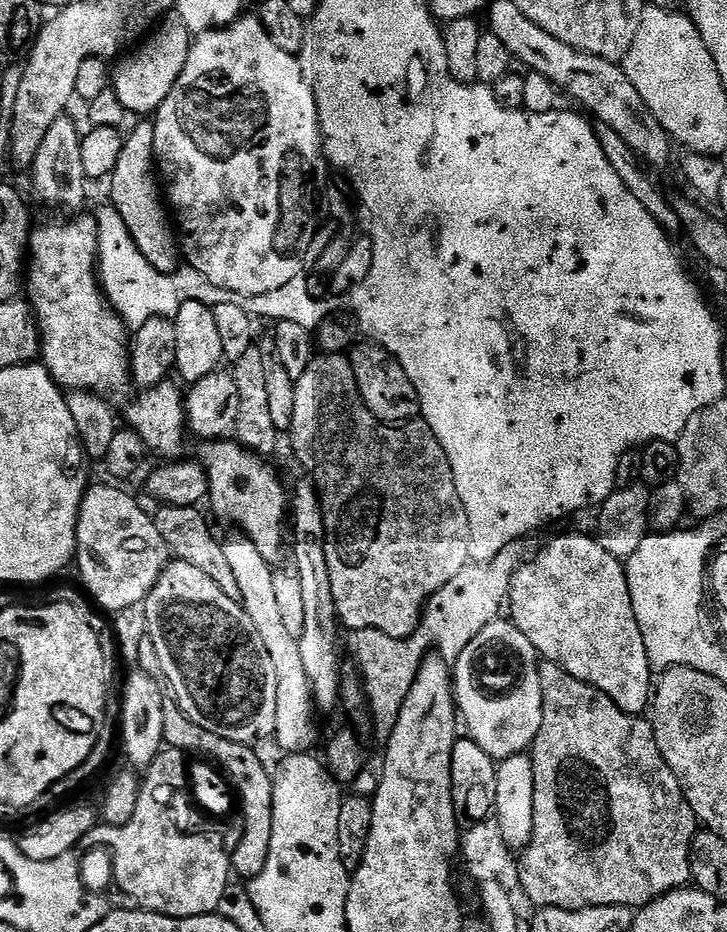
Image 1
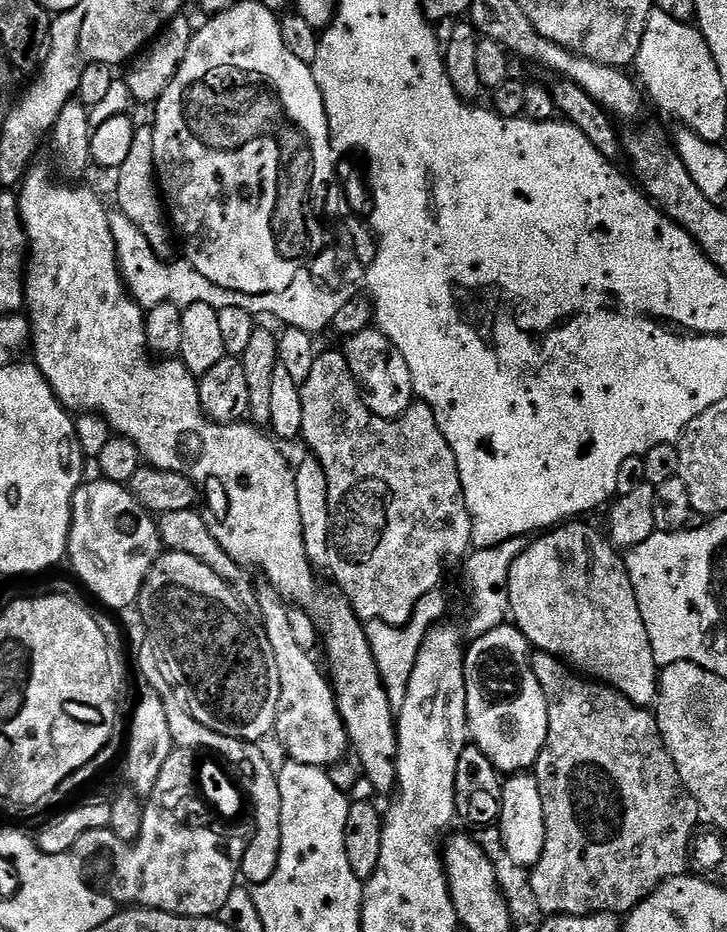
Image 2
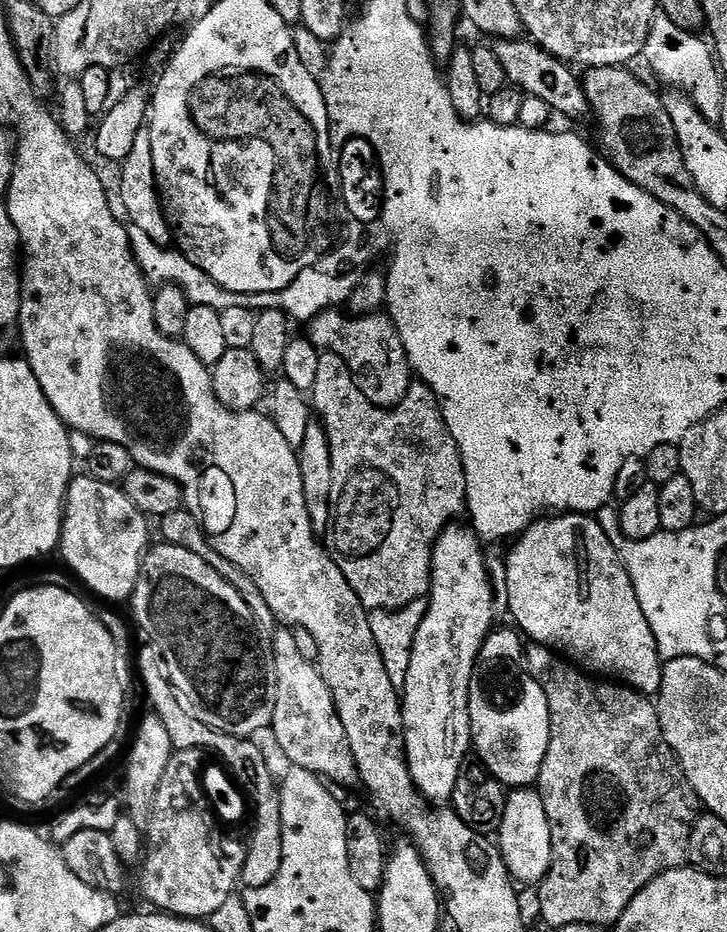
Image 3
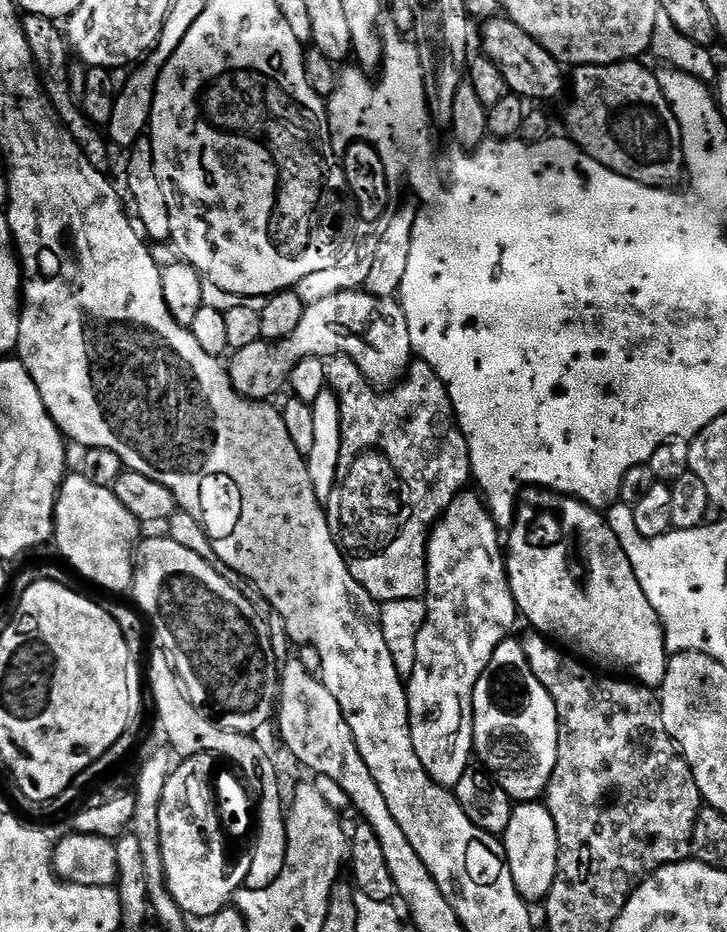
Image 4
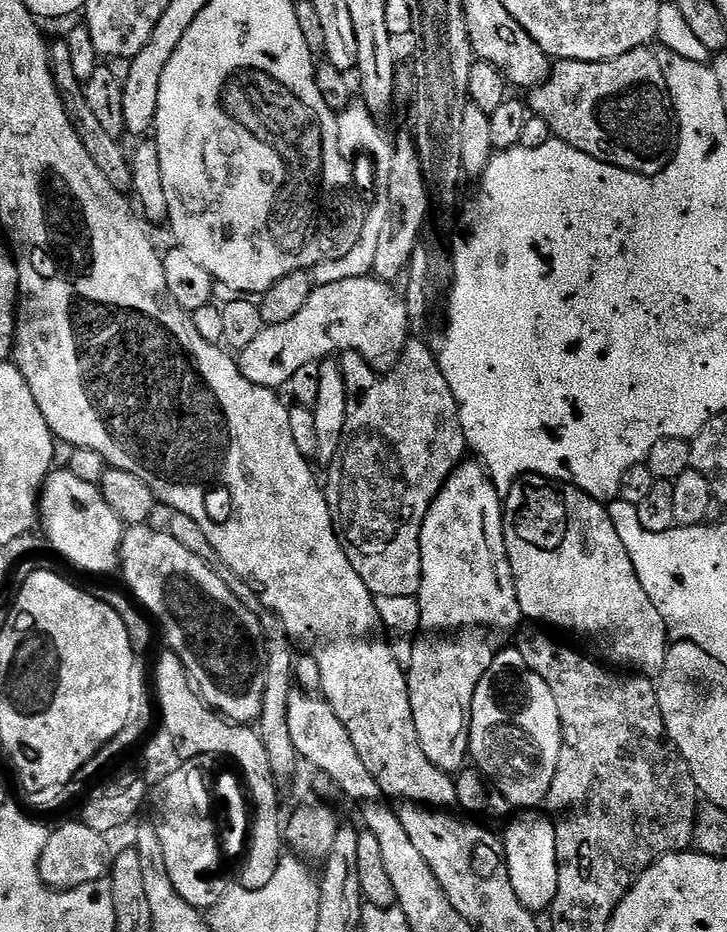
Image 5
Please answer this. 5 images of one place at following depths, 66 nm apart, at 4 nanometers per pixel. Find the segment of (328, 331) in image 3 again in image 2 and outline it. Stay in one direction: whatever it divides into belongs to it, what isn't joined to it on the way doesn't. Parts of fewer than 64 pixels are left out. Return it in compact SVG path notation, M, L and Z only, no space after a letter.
M369 326L366 330L347 337L343 344L342 351L348 360L348 368L359 384L366 407L383 420L399 419L414 403L410 366L406 366L406 358L398 354L390 338L382 335L375 326Z

